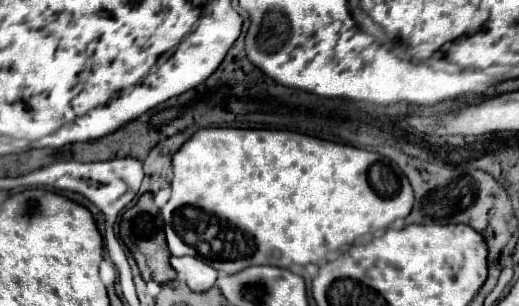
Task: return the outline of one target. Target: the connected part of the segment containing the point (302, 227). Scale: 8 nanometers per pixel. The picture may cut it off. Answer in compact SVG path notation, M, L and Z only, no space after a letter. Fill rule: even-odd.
M199 129L175 155L173 155L173 181L171 181L171 187L173 187L173 193L171 193L171 199L161 207L161 215L163 215L163 221L165 221L165 235L167 235L167 245L169 245L169 251L171 255L175 257L183 257L183 255L191 255L191 257L199 257L203 261L207 261L213 269L217 269L219 273L239 273L239 269L247 269L251 265L279 265L279 267L289 267L291 263L295 265L307 265L307 263L317 263L319 259L323 259L329 251L339 249L344 245L352 244L361 235L367 235L367 233L375 233L379 229L387 229L387 225L391 225L395 219L399 217L407 217L407 213L411 211L413 207L413 189L411 185L407 183L407 177L403 175L403 171L387 157L379 155L379 153L371 153L371 151L365 151L365 149L357 149L357 147L351 147L351 145L341 145L341 143L331 143L331 141L323 141L323 139L317 139L317 137L309 137L309 135L303 135L303 133L295 133L295 131L281 131L281 129Z

